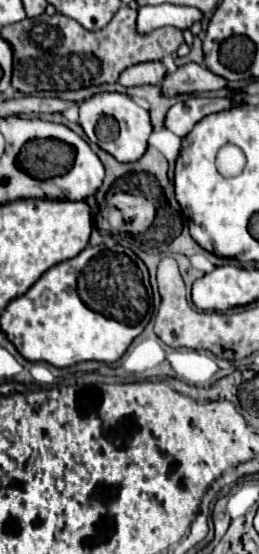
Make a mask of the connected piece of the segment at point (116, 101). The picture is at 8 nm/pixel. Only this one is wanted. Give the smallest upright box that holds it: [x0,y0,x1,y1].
[79,92,151,162]

